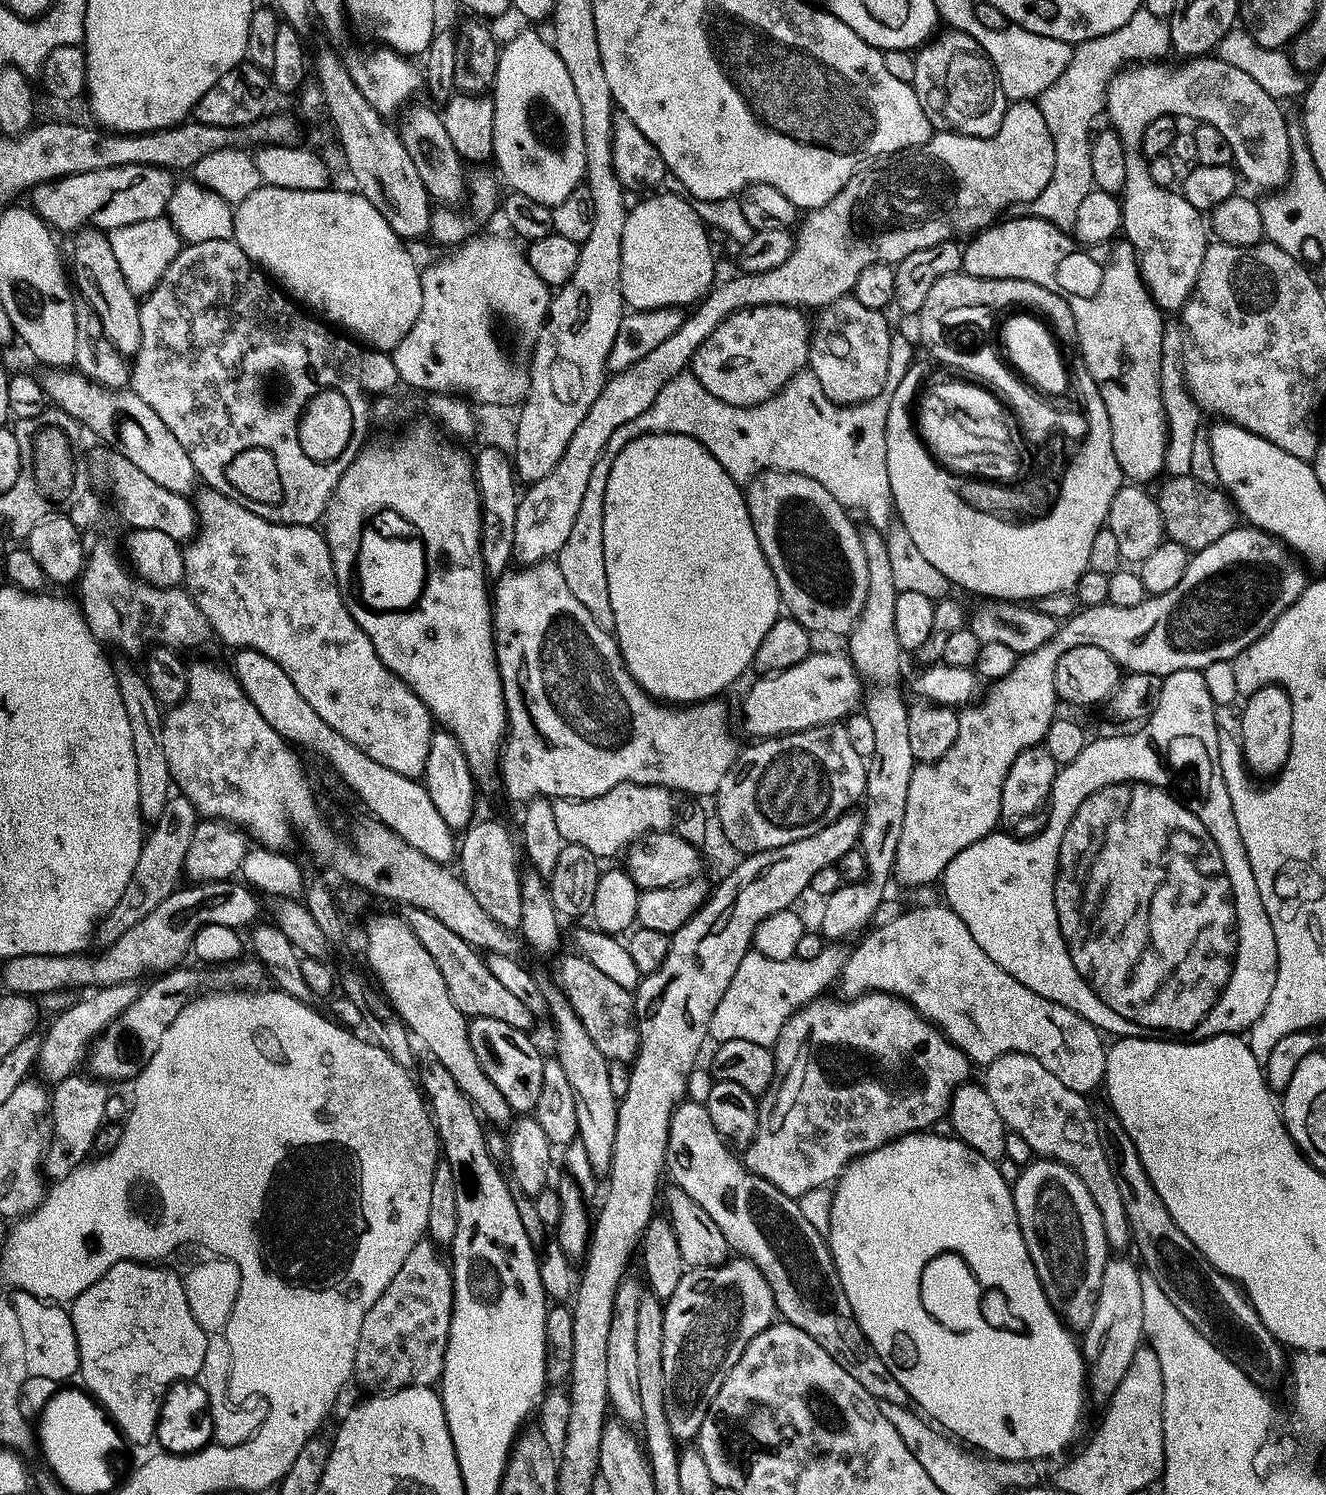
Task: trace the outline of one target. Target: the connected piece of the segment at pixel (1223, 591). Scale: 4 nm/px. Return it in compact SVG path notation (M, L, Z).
M1238 526L1230 534L1226 534L1226 538L1218 538L1218 542L1214 542L1214 546L1210 546L1206 550L1195 553L1189 559L1188 569L1182 578L1182 582L1178 582L1178 586L1174 586L1174 590L1163 592L1161 596L1152 596L1144 600L1142 606L1130 606L1130 610L1122 610L1122 606L1114 606L1113 604L1103 604L1102 606L1094 606L1093 608L1080 608L1075 615L1063 621L1058 630L1058 634L1054 634L1054 638L1046 646L1042 646L1042 650L1034 650L1030 654L1019 657L1014 666L1014 670L1010 670L1010 674L1006 674L1001 680L995 681L991 685L992 688L988 692L988 697L984 701L973 703L971 706L965 707L960 712L960 725L958 726L958 742L954 742L954 746L950 750L950 754L946 754L946 758L942 758L937 764L920 764L912 772L910 778L909 794L906 798L906 822L902 830L902 842L898 846L898 858L896 859L896 870L894 873L895 883L905 884L908 888L920 888L923 884L932 884L941 879L944 871L950 866L950 862L954 862L954 858L958 858L958 854L962 854L962 850L966 850L970 846L974 846L978 842L982 842L987 836L993 835L1001 827L1002 821L1002 790L1006 786L1006 778L1010 774L1010 766L1014 764L1026 750L1041 747L1042 740L1036 735L1047 734L1050 726L1058 718L1056 712L1056 704L1061 703L1060 695L1056 692L1056 675L1058 674L1058 662L1062 662L1064 655L1070 650L1074 650L1078 646L1098 646L1109 650L1118 651L1118 663L1125 673L1135 674L1138 676L1159 676L1167 678L1178 674L1182 670L1194 670L1195 672L1203 672L1204 669L1214 665L1215 663L1226 663L1238 658L1238 654L1242 654L1250 646L1254 646L1254 642L1258 642L1265 634L1274 626L1274 622L1278 622L1278 618L1282 618L1282 614L1286 610L1290 610L1290 606L1294 606L1294 602L1298 602L1298 598L1302 598L1302 594L1308 589L1310 576L1306 571L1305 565L1286 547L1284 541L1277 540L1275 536L1268 532L1261 532L1259 528L1251 526Z

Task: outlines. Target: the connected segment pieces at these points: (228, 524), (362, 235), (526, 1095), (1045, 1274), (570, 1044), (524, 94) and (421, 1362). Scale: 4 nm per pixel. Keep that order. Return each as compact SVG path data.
M211 490L202 492L194 500L200 525L198 535L183 549L185 560L183 583L186 585L188 595L192 597L193 602L200 607L202 614L208 619L208 625L212 627L213 633L217 637L221 636L232 647L232 650L251 650L270 658L270 662L276 662L290 676L290 682L294 682L294 686L298 686L298 694L302 694L302 698L306 698L306 702L310 702L310 706L314 706L314 714L318 714L318 718L322 718L322 722L326 722L326 726L338 730L338 734L342 734L342 738L354 742L354 746L358 746L358 750L362 750L362 754L370 754L370 758L374 758L374 762L386 766L386 770L394 770L394 774L402 774L410 780L423 777L426 762L430 758L430 746L434 735L434 727L432 728L434 717L426 705L412 693L412 689L403 684L384 665L382 658L376 656L370 638L366 638L366 634L360 629L358 622L354 622L345 593L340 593L342 584L336 577L336 565L332 562L332 550L328 547L325 533L316 526L292 528L288 524L272 524L268 520L258 518L258 514L250 514L250 510L228 500L221 492Z
M267 186L259 188L254 194L250 194L250 198L243 200L235 209L235 242L239 248L252 259L252 263L255 264L257 268L267 273L269 277L274 278L275 283L279 285L297 305L311 310L317 317L327 321L329 325L339 326L345 333L351 334L353 337L363 341L367 347L377 352L387 352L391 354L402 342L402 338L406 338L406 334L410 334L410 330L414 330L414 322L418 322L418 314L422 314L421 265L416 265L415 258L408 253L409 245L391 229L387 224L386 218L384 218L364 196L352 190L351 192L336 191L337 190L329 190L326 192L299 192L298 190L270 188Z
M491 1018L473 1019L468 1025L470 1046L478 1056L482 1070L490 1078L490 1082L498 1088L498 1094L506 1098L506 1102L516 1114L535 1113L542 1096L543 1068L546 1061L545 1054L536 1049L529 1033L522 1029L515 1029L505 1022L498 1022Z
M1040 1158L1021 1171L1013 1196L1027 1249L1047 1297L1070 1328L1085 1331L1094 1318L1102 1278L1112 1256L1093 1195L1065 1164Z
M560 990L547 993L550 1010L550 1020L556 1023L555 1059L560 1064L569 1079L570 1086L576 1095L577 1122L579 1124L579 1143L584 1144L590 1158L590 1166L595 1175L607 1177L612 1170L612 1159L616 1149L616 1131L618 1130L618 1114L620 1106L616 1100L613 1087L610 1086L610 1061L601 1054L590 1040L589 1034L583 1028L578 1014L568 1004L567 998Z
M524 32L507 45L503 45L500 65L494 89L496 125L494 126L494 164L500 167L499 175L508 179L512 192L526 194L534 202L542 202L548 208L557 208L574 190L585 183L588 174L586 138L582 130L582 105L578 103L578 90L566 70L555 47L542 37Z
M428 1238L421 1240L418 1246L414 1246L414 1250L410 1254L410 1258L406 1258L406 1262L402 1266L402 1270L398 1270L398 1274L394 1278L394 1282L390 1282L390 1286L386 1290L386 1294L382 1294L382 1298L374 1306L374 1310L370 1310L370 1314L366 1314L366 1318L362 1322L362 1334L360 1335L358 1350L356 1351L356 1371L354 1373L354 1380L355 1383L360 1383L361 1386L368 1391L368 1394L401 1392L407 1388L435 1389L444 1379L446 1350L448 1349L448 1343L450 1342L450 1322L452 1321L452 1312L456 1308L456 1281L452 1279L452 1266L446 1259L445 1253L443 1256L443 1254L435 1247L437 1247L437 1245Z

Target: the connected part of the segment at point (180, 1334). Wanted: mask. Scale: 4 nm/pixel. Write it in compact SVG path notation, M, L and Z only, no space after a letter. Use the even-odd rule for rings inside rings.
M139 1261L116 1263L98 1283L72 1302L70 1311L78 1336L79 1379L84 1380L83 1387L108 1413L127 1443L129 1440L137 1444L137 1449L147 1449L152 1438L152 1420L156 1420L156 1406L160 1401L160 1392L164 1392L164 1384L168 1384L168 1380L176 1380L176 1376L192 1376L192 1372L200 1368L200 1360L204 1360L204 1355L212 1350L209 1334L192 1314L183 1277L164 1269L164 1266ZM154 1336L160 1336L162 1340L160 1354L170 1356L156 1356Z

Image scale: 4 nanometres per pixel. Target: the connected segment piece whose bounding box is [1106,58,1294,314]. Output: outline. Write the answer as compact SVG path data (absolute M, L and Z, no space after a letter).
M1196 58L1185 64L1188 65L1177 72L1156 68L1160 66L1136 66L1121 72L1110 86L1106 109L1107 119L1112 119L1111 127L1120 133L1128 151L1122 232L1136 250L1140 279L1157 308L1165 314L1183 313L1200 280L1206 251L1206 220L1179 191L1159 188L1151 178L1149 161L1140 153L1147 127L1163 116L1193 116L1200 124L1214 126L1230 142L1239 175L1256 188L1283 189L1294 167L1292 136L1280 109L1281 101L1266 94L1248 74L1219 58Z

